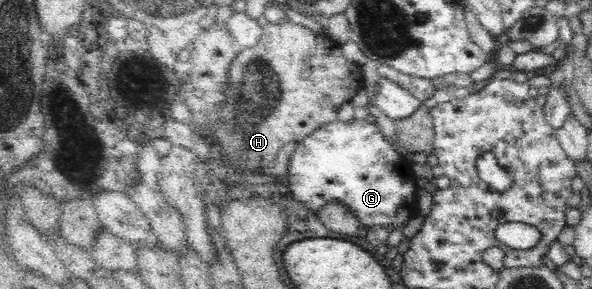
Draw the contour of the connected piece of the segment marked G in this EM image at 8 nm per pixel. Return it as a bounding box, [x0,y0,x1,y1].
[285,119,418,232]

